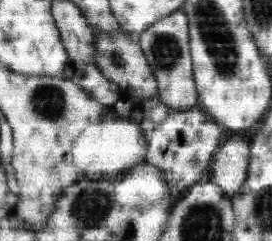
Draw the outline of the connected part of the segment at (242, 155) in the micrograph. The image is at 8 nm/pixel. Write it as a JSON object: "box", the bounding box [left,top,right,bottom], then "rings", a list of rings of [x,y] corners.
{"box":[212,139,250,199],"rings":[[[228,139],[215,153],[212,181],[232,199],[245,185],[249,175],[250,144],[248,139]]]}

